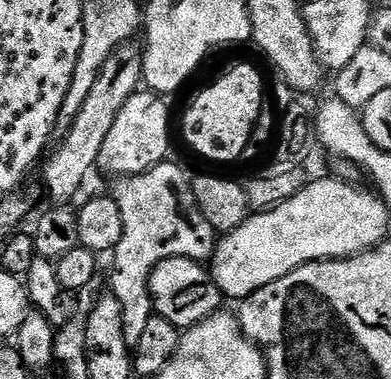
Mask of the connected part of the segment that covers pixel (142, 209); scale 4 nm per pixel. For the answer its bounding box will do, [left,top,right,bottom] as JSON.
[108,161,216,349]

